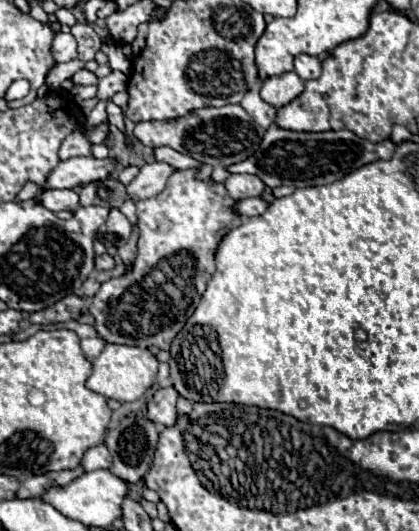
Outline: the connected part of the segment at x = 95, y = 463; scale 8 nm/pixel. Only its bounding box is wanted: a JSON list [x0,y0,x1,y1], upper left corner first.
[81,443,111,471]

